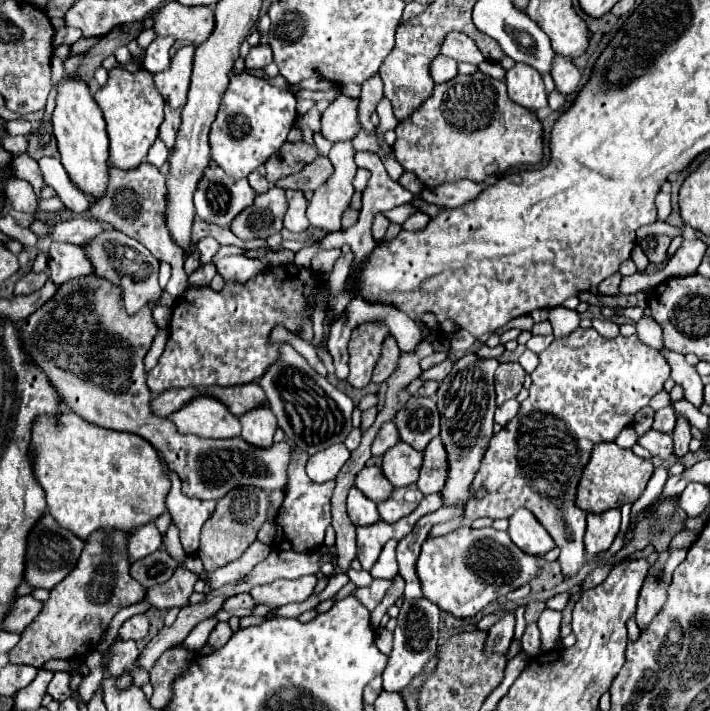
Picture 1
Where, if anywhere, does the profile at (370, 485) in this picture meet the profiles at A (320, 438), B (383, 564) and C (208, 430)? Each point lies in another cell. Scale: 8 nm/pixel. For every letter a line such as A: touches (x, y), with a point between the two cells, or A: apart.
A: apart
B: apart
C: apart

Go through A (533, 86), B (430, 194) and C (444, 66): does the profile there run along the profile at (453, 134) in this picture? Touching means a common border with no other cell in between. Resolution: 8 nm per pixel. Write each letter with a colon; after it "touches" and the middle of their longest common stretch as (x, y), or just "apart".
A: touches (515, 101)
B: touches (455, 181)
C: touches (448, 80)

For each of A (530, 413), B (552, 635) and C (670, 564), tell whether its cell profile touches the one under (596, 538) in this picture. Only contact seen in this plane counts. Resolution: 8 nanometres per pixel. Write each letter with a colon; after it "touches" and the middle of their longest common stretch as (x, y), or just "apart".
A: touches (584, 534)
B: apart
C: apart

